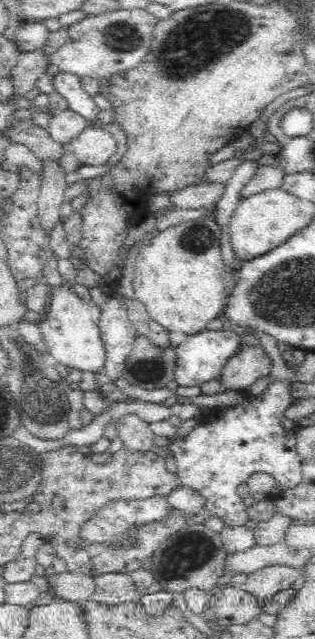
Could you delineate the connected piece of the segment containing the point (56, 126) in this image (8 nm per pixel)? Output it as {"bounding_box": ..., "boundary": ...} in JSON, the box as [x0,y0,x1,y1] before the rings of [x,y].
{"bounding_box":[48,109,89,146],"boundary":[[[71,109],[56,111],[49,121],[48,133],[59,144],[67,146],[75,137],[78,137],[88,126],[89,122],[79,113]]]}

